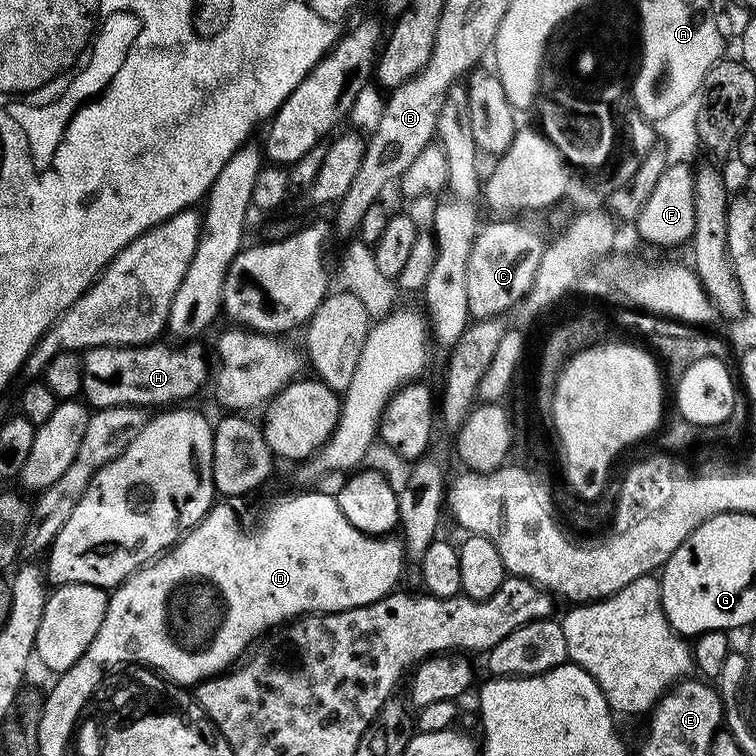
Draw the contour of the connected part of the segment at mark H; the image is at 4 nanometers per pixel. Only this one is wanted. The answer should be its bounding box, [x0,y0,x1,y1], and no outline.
[82,342,210,410]

